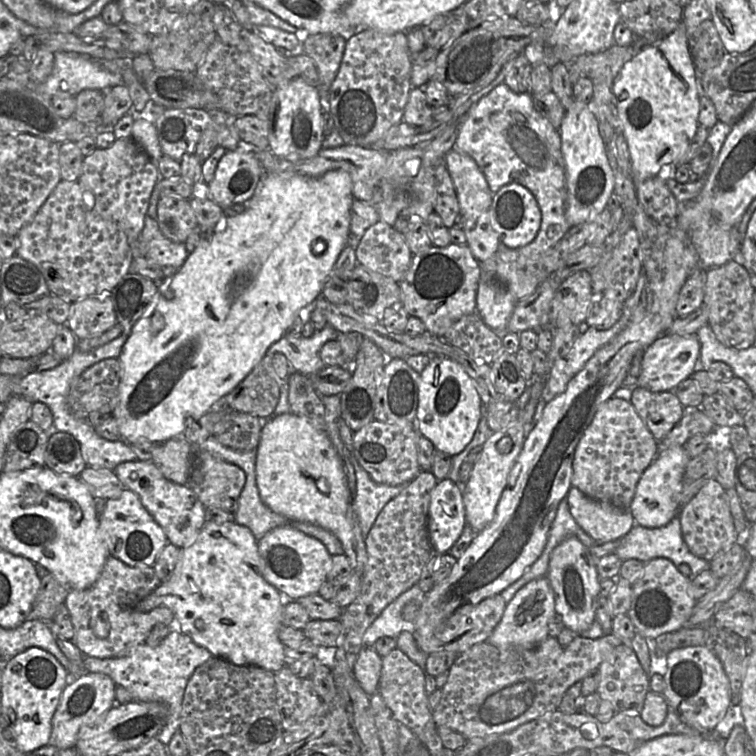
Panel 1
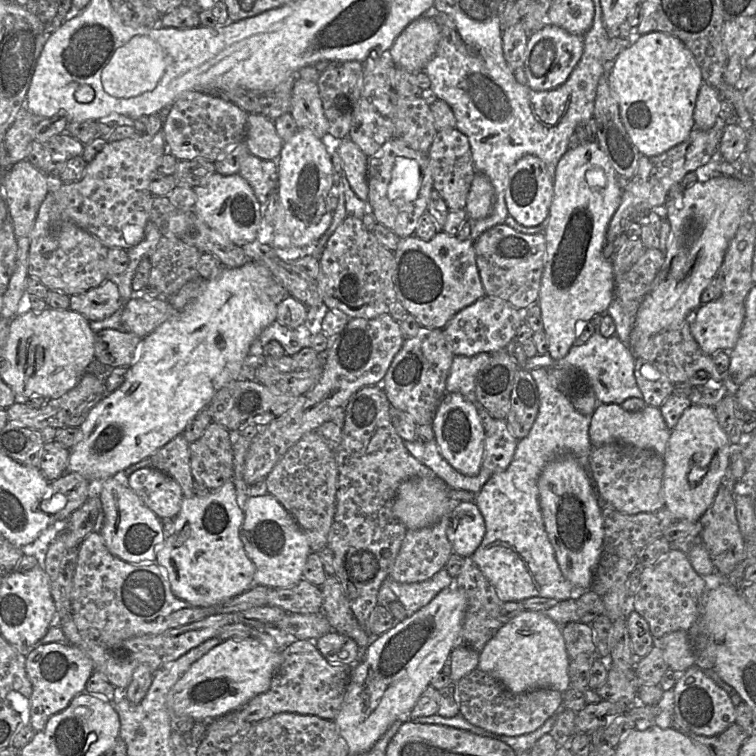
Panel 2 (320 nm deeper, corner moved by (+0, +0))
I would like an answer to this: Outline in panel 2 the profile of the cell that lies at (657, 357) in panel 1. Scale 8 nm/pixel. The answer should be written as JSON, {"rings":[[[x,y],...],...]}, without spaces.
{"rings":[[[721,296],[701,304],[688,320],[690,332],[699,347],[711,356],[717,351],[731,351],[735,347],[744,317],[744,301]]]}

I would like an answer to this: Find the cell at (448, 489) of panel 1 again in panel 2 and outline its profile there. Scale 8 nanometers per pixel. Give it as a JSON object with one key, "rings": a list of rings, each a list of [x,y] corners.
{"rings":[[[462,501],[448,516],[446,534],[453,552],[471,557],[485,536],[484,518],[474,502]]]}

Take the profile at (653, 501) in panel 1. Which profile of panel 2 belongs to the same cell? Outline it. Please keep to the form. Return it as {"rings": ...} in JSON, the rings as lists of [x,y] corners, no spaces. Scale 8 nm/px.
{"rings":[[[691,404],[684,410],[671,430],[662,456],[664,506],[677,520],[698,521],[710,507],[724,483],[731,446],[713,407]]]}

